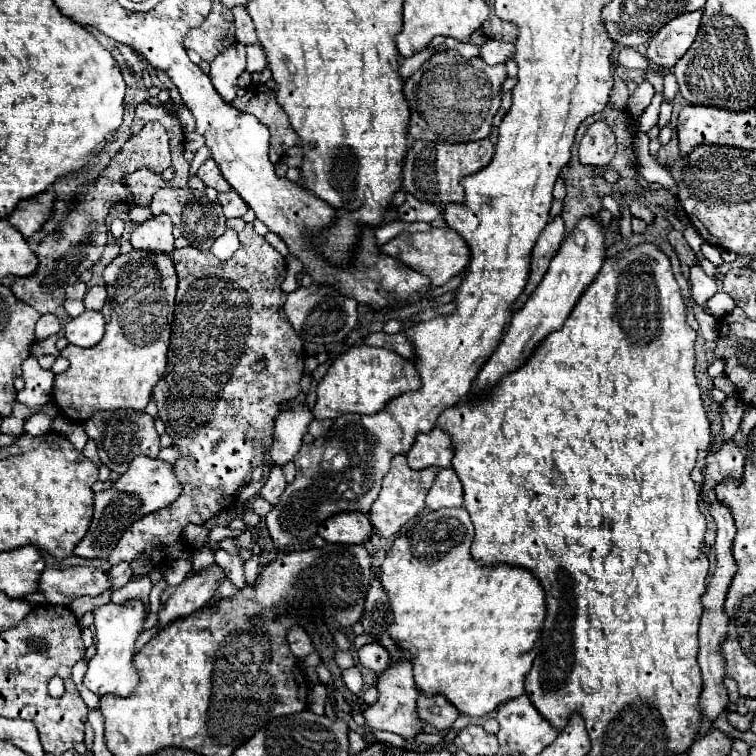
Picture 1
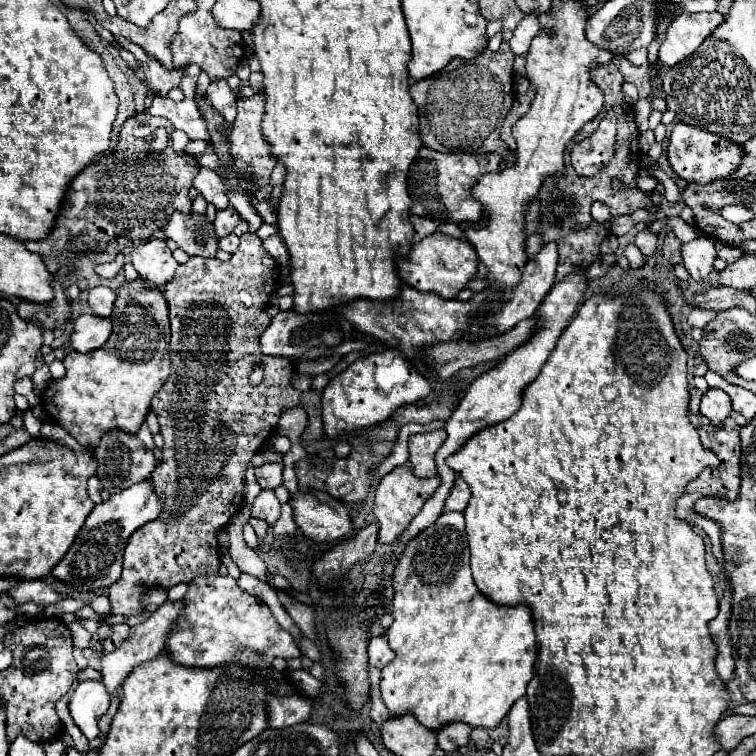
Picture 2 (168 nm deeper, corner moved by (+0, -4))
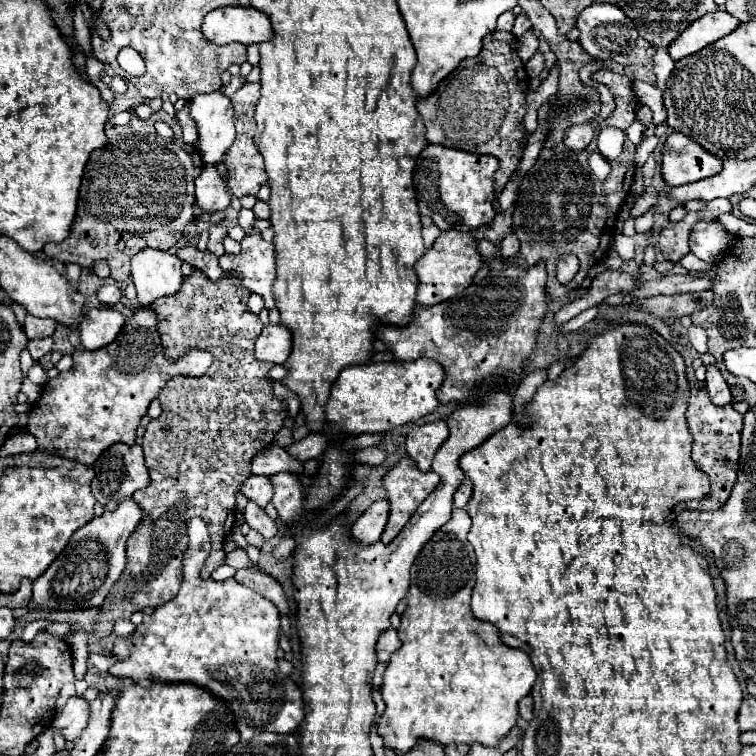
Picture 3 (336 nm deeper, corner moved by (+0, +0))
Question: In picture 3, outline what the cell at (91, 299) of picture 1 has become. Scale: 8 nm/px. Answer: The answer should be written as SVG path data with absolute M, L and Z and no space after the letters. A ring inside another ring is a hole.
M103 285L103 287L99 289L97 297L99 297L99 301L101 301L101 303L113 305L113 303L121 301L121 297L123 297L123 291L121 291L117 285Z

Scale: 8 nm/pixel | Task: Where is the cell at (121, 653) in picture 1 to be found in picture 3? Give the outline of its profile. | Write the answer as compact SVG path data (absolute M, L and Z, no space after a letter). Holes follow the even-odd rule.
M71 697L67 701L67 705L63 707L63 711L57 711L57 715L53 717L53 727L61 731L65 743L71 743L79 737L79 733L87 727L87 719L89 719L89 703L81 697Z

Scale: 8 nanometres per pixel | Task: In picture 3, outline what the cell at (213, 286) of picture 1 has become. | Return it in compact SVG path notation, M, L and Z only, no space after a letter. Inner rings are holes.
M193 271L193 275L183 281L183 289L177 295L161 297L151 305L151 309L157 313L157 331L161 335L161 347L167 359L177 361L187 349L197 347L213 355L213 365L203 377L177 375L169 379L159 393L163 413L157 419L151 419L141 443L151 485L133 495L133 501L143 509L143 521L127 539L127 567L123 577L119 577L119 581L111 587L109 597L103 601L99 615L95 617L97 625L93 633L97 639L111 635L117 619L129 619L143 607L159 607L179 593L181 561L187 549L187 519L201 517L207 523L213 539L213 551L201 569L201 577L209 577L225 563L223 539L235 527L235 495L239 493L243 481L251 475L253 455L273 443L287 415L281 401L271 397L273 385L269 383L267 373L273 369L273 363L263 363L253 357L255 339L259 337L263 323L247 309L247 299L249 291L241 289L235 277L225 273L213 283L201 271ZM163 423L171 425L171 431L163 431Z

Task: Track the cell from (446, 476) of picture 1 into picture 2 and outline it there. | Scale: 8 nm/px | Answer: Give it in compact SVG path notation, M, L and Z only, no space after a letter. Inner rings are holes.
M457 477L455 485L451 487L451 493L445 501L443 511L463 511L467 507L467 503L469 503L469 487L461 477Z

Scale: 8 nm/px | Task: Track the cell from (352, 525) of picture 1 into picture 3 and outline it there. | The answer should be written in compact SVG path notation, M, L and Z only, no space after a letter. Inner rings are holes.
M275 473L271 475L271 485L273 485L271 503L277 509L279 519L285 523L291 523L303 517L305 491L299 479L293 473Z

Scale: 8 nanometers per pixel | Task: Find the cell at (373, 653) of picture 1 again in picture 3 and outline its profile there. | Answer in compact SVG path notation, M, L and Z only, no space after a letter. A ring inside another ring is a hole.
M393 627L387 629L379 637L379 643L377 643L377 657L379 657L379 661L385 661L387 663L389 657L391 657L391 653L395 653L399 647L401 647L401 641L397 637L397 631Z

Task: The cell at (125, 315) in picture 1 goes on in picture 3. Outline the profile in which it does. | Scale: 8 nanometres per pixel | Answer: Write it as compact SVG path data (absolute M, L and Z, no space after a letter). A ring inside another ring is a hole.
M147 309L135 311L133 317L127 319L119 337L99 349L99 351L75 351L73 353L73 369L61 373L55 379L49 379L41 391L41 399L29 411L27 431L37 439L37 451L55 453L65 459L73 459L85 465L93 465L97 457L111 443L135 445L135 431L141 423L141 417L147 413L149 403L159 395L161 387L175 375L183 377L201 377L207 373L211 365L211 353L203 349L187 349L181 359L175 362L165 359L157 332L156 313Z

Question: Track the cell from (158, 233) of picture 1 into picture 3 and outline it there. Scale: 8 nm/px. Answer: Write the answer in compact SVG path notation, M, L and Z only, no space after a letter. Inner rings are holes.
M143 249L131 261L131 279L137 289L137 301L149 307L155 299L175 295L181 289L181 259L167 251Z

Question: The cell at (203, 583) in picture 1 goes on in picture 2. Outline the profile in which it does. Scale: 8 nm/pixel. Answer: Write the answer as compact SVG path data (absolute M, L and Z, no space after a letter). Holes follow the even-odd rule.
M167 599L163 605L159 605L159 609L157 609L155 613L149 615L147 621L143 621L143 623L139 623L139 625L133 627L129 639L125 639L125 643L123 643L119 649L115 649L115 653L101 657L103 683L105 683L105 687L107 687L107 691L109 691L111 695L115 693L115 689L125 681L125 677L127 677L137 665L141 665L141 663L145 663L145 661L151 661L151 657L157 657L157 655L165 649L163 643L165 643L165 639L169 637L169 633L171 633L171 629L173 629L173 623L177 621L179 613L183 611L183 605L185 605L185 599L179 599L179 601L169 601L169 599Z

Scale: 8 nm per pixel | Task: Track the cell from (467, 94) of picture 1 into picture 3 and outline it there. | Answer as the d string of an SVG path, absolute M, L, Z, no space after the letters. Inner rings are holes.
M493 31L485 37L485 47L481 53L473 59L465 59L451 77L443 79L437 91L431 97L419 99L417 109L419 115L425 123L425 137L429 143L439 143L445 147L461 149L461 151L471 151L479 155L493 155L499 159L499 167L495 171L495 197L501 195L503 187L519 167L523 147L525 147L525 135L523 135L523 117L527 113L525 109L525 95L529 89L529 77L525 71L525 65L521 63L517 49L515 49L515 35L509 31Z

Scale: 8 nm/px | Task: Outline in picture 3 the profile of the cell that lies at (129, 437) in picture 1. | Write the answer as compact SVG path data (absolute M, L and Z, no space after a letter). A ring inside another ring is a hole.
M111 445L95 463L91 493L101 503L121 501L149 485L149 473L139 445Z

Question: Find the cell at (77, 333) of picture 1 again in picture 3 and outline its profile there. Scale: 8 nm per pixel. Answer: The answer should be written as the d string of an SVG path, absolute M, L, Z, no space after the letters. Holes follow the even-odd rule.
M89 309L87 317L79 325L79 337L85 349L95 351L111 341L123 329L127 317L115 309Z

